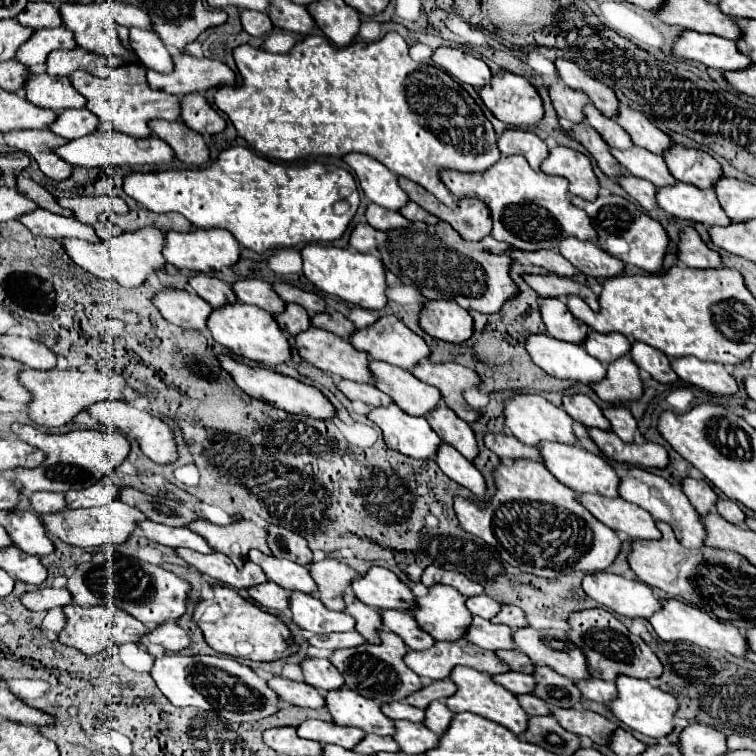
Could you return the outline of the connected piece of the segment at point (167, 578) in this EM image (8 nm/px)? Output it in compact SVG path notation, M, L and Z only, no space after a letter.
M111 548L111 558L109 550L95 554L95 566L93 562L81 562L77 566L77 572L69 576L67 590L73 594L73 602L79 606L119 606L145 626L155 628L165 622L175 622L187 612L191 584L165 568L141 562Z

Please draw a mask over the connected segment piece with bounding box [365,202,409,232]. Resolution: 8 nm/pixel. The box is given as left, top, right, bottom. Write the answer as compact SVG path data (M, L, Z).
M373 202L367 206L365 218L367 218L367 222L369 222L373 228L379 228L379 230L383 230L383 232L389 230L389 228L403 228L403 226L409 224L409 220L403 218L399 212L381 208L381 206L373 204Z

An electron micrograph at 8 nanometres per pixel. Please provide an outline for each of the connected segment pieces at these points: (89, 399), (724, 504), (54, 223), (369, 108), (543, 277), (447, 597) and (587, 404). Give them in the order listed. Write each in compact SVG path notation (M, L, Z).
M23 370L21 374L23 384L31 390L33 400L29 404L29 416L39 426L65 426L77 414L85 412L95 402L105 400L125 400L123 390L129 386L119 372L109 372L109 376L101 374L99 370Z
M719 498L717 504L715 504L717 512L731 524L737 524L737 526L745 526L745 514L743 510L733 502L733 500L727 500L727 498Z
M37 208L29 214L19 216L19 222L25 224L33 234L39 236L49 236L49 238L63 238L63 234L71 236L71 238L83 238L89 242L99 242L101 238L95 234L95 230L89 224L83 224L75 218L65 218L59 214L51 214L43 208Z
M387 32L377 42L369 42L369 44L367 42L355 42L355 44L349 44L349 46L335 46L325 36L309 34L303 40L299 40L287 54L271 54L271 52L253 48L249 44L241 44L241 46L233 48L233 58L235 58L241 82L235 84L235 86L221 86L215 92L215 98L213 98L215 106L223 114L227 114L227 118L233 122L237 134L241 138L245 138L251 144L251 148L255 148L257 152L261 152L261 154L265 154L269 158L277 158L277 160L283 160L283 162L299 162L299 160L305 160L305 158L317 156L317 154L327 154L327 156L345 156L349 152L369 154L375 160L379 160L381 164L385 164L397 176L405 176L405 178L417 182L419 186L427 188L439 202L443 202L447 206L455 206L455 198L443 186L443 182L439 178L439 168L453 168L453 170L461 170L461 172L483 172L483 170L487 170L489 166L493 166L501 158L501 152L497 148L495 130L493 130L491 122L485 118L483 110L475 104L475 100L459 86L457 80L447 76L441 68L429 66L429 64L423 64L423 62L415 62L409 56L407 42L397 32Z
M523 274L523 280L539 294L539 296L553 296L553 298L561 298L565 300L569 294L577 294L581 296L591 310L599 308L597 296L593 294L593 290L573 278L565 278L565 276L557 276L557 274Z
M435 584L429 588L425 598L419 598L419 610L415 610L415 620L419 626L431 634L435 640L455 642L465 636L473 614L465 606L465 596L455 588Z
M565 394L563 396L563 408L571 418L575 418L577 422L581 422L585 426L611 430L601 408L585 394Z

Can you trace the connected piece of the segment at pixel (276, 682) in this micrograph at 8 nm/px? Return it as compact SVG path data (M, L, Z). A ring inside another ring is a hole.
M271 676L269 686L279 694L279 698L287 704L295 706L305 706L305 708L323 708L325 706L325 696L315 690L313 686L307 686L305 682L293 682L281 676Z

